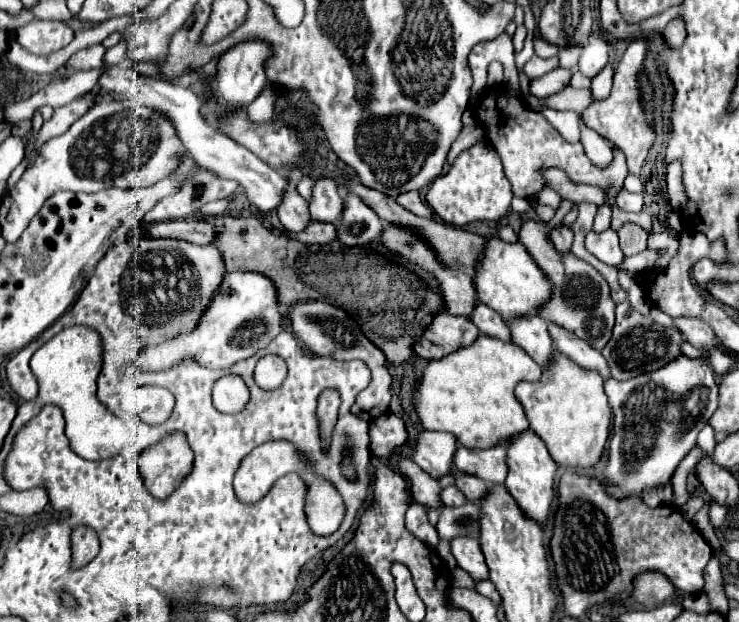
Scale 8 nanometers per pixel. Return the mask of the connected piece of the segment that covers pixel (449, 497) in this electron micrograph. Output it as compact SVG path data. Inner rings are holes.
M449 485L449 487L445 487L441 491L441 501L443 501L443 505L457 507L457 505L463 505L467 499L465 499L465 495L455 485Z

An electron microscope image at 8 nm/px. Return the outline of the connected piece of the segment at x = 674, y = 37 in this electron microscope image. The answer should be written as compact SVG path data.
M675 18L673 21L669 21L667 27L665 27L665 39L671 43L671 45L681 45L683 39L685 39L685 23L680 18Z

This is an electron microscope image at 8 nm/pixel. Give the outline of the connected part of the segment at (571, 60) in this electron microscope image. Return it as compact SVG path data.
M563 49L559 53L559 67L573 67L579 59L579 51L577 49Z

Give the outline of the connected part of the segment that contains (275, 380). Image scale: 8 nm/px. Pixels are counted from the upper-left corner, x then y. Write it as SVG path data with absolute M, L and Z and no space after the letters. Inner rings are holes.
M265 355L255 367L255 381L265 390L274 390L281 386L287 377L287 365L279 355Z

